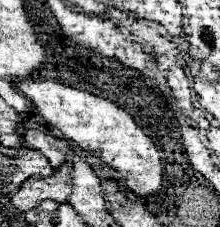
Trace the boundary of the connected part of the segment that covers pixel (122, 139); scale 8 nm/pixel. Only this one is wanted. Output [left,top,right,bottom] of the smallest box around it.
[18,80,164,196]

